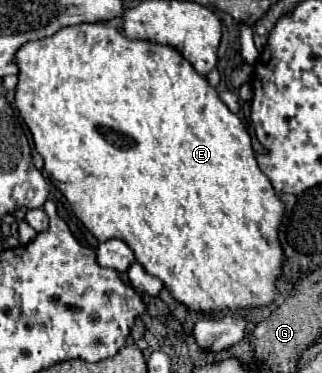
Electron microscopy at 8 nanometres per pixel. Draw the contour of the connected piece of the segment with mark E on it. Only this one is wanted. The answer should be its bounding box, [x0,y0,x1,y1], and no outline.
[16,23,284,311]

